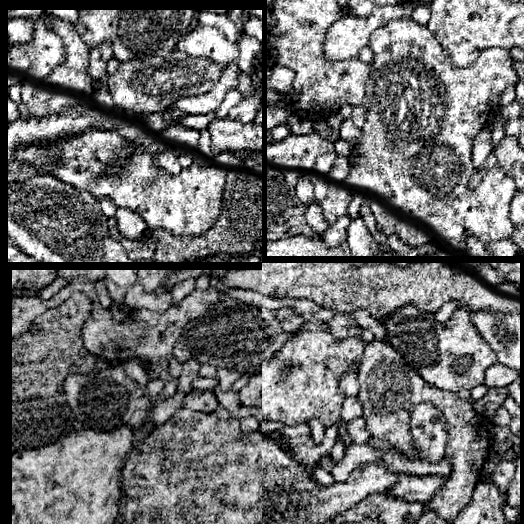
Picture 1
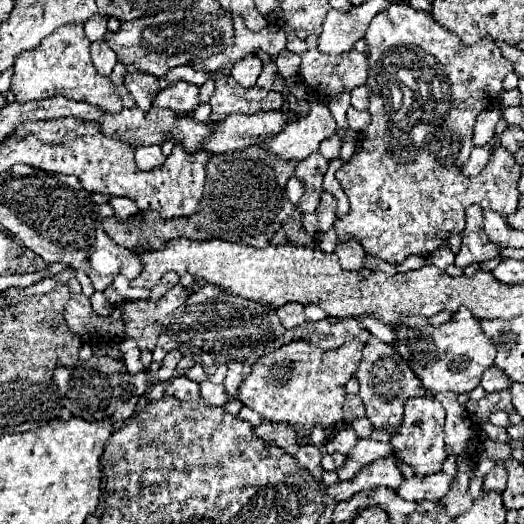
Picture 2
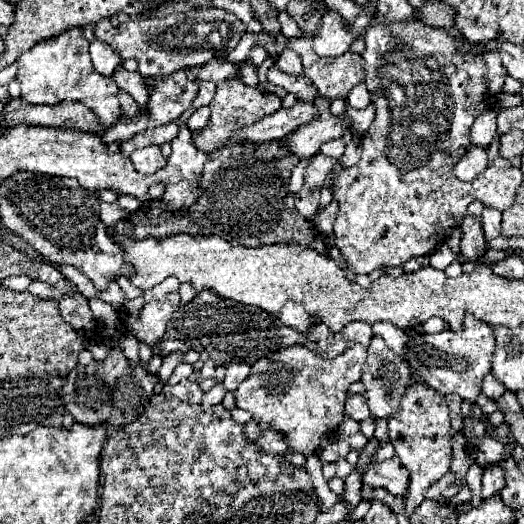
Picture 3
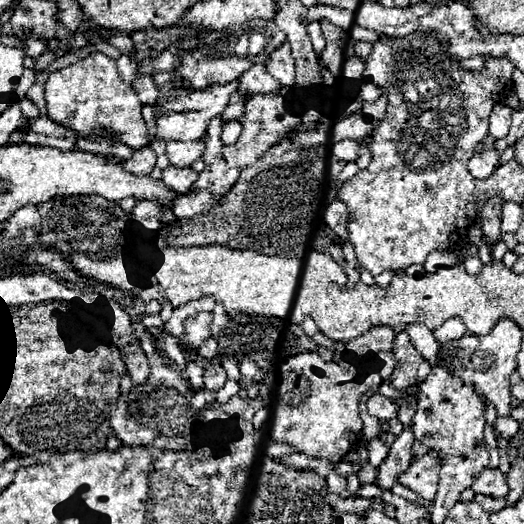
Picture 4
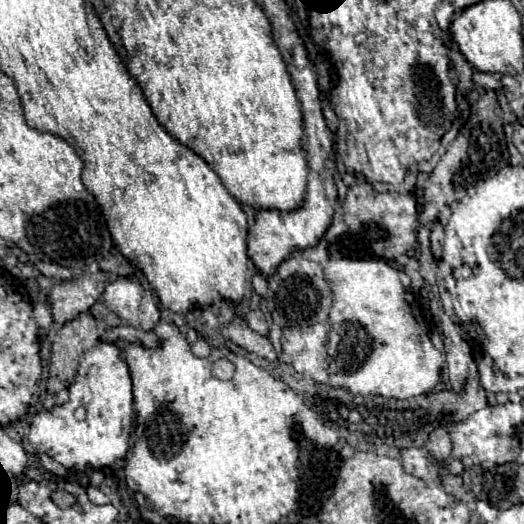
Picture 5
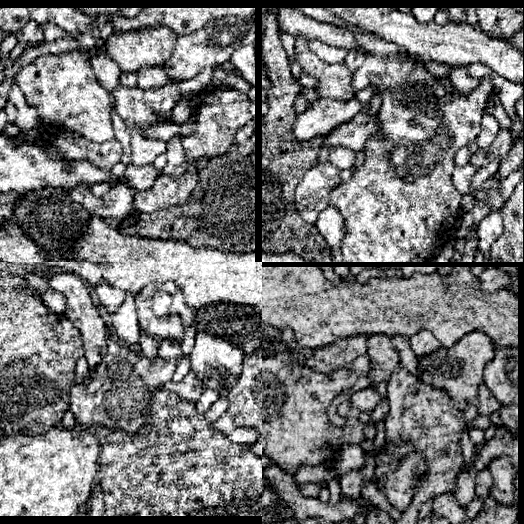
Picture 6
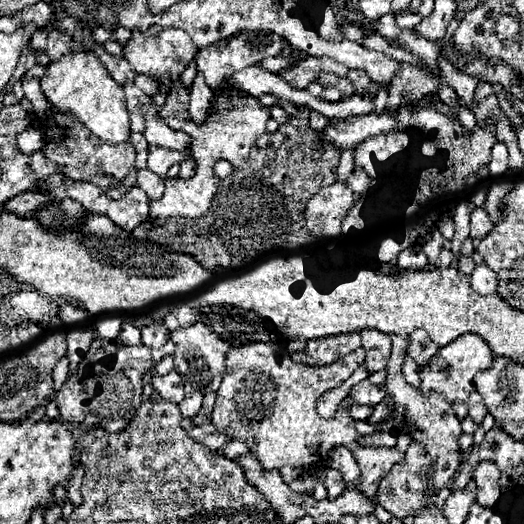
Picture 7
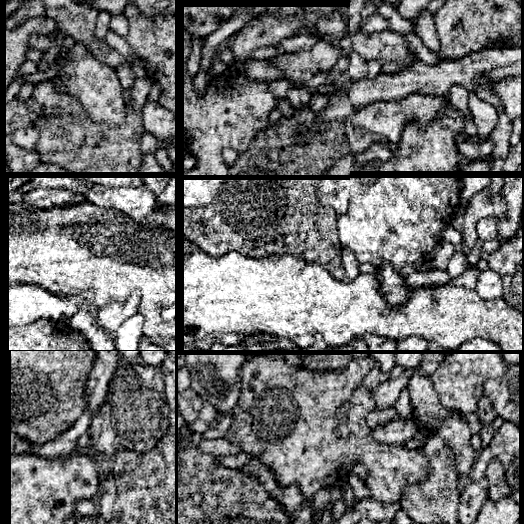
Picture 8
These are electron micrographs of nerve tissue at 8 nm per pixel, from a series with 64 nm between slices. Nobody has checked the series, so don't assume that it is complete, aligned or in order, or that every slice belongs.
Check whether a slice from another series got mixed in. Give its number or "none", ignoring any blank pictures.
5

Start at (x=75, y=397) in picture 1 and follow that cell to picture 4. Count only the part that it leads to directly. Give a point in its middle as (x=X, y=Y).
(x=160, y=414)

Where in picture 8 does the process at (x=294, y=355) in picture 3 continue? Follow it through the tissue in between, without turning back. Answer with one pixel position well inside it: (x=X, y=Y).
(x=287, y=416)

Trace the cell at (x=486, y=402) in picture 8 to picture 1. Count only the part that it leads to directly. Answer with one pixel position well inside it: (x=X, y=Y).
(x=498, y=376)

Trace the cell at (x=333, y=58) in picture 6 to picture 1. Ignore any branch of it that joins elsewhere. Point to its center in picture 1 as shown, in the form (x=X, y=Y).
(x=345, y=38)

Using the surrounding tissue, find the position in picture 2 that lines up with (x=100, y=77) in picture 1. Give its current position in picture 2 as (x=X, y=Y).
(x=103, y=36)

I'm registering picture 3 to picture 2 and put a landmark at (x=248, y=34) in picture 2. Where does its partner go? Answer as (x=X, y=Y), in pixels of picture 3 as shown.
(x=248, y=34)

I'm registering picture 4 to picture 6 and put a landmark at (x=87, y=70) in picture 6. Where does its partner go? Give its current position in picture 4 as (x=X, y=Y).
(x=119, y=79)

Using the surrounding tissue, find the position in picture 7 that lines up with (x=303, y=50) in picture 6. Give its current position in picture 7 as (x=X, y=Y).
(x=315, y=64)

